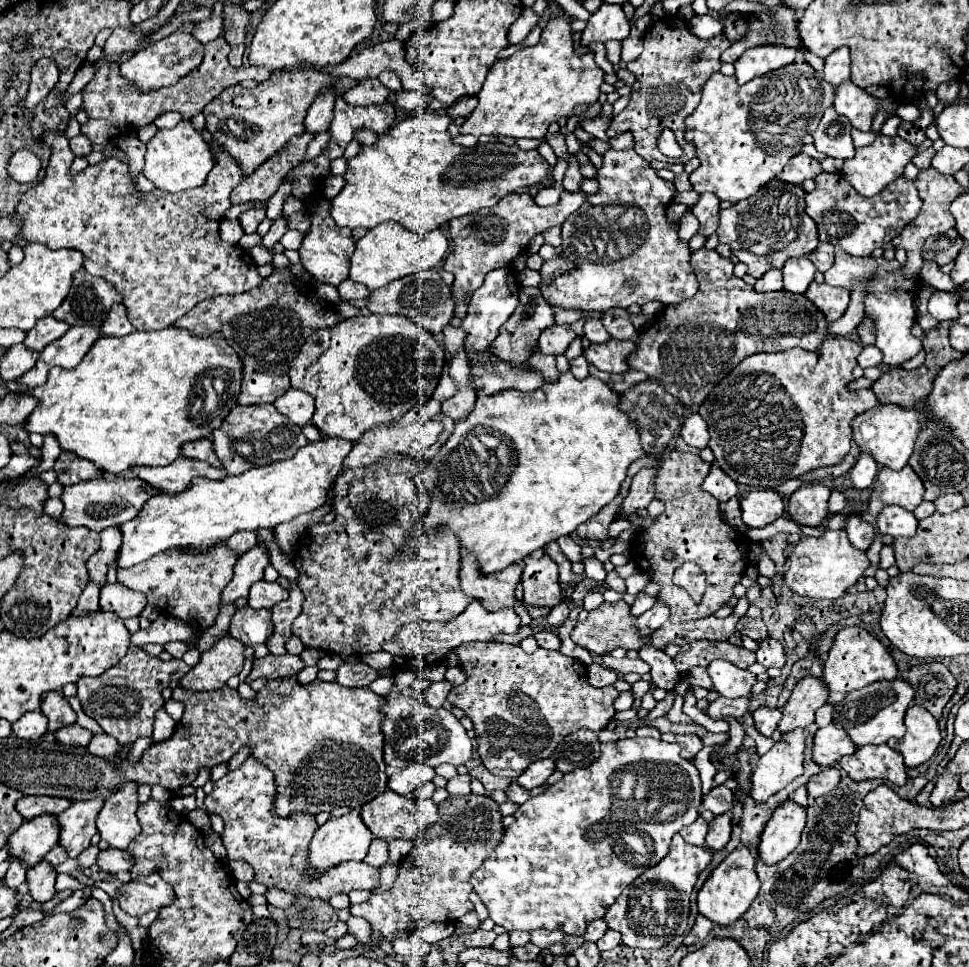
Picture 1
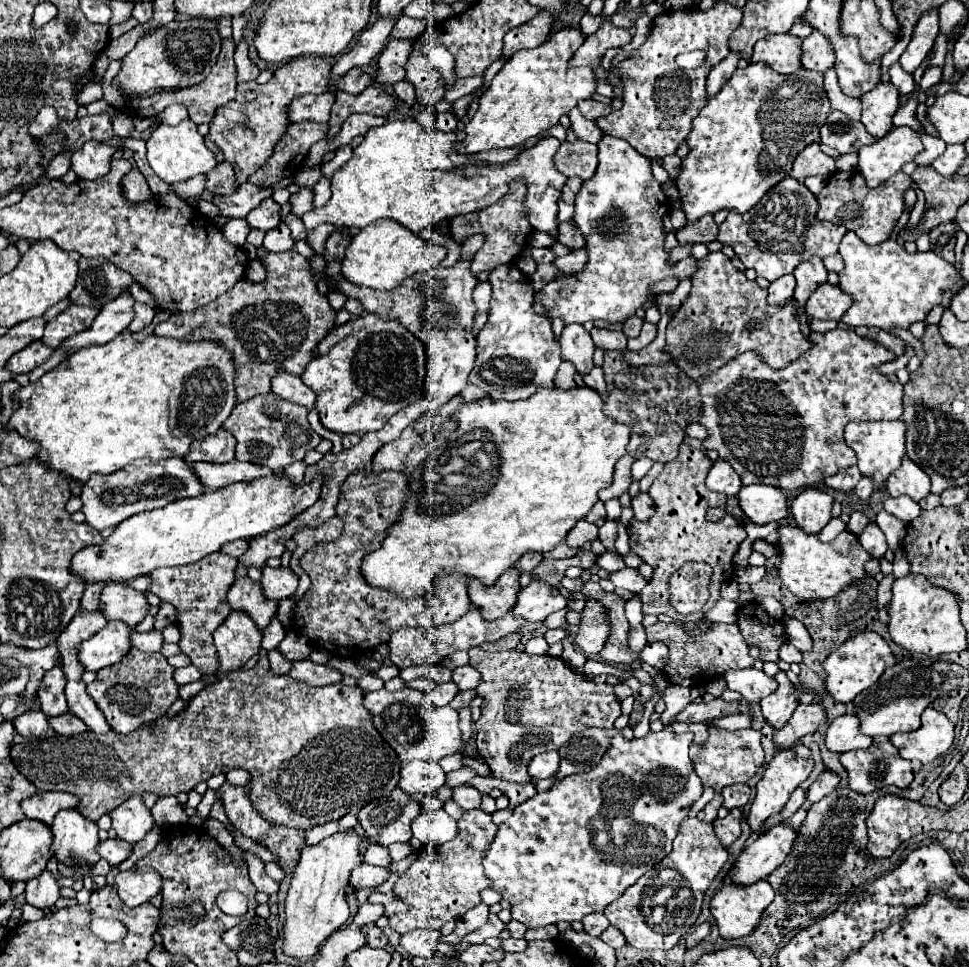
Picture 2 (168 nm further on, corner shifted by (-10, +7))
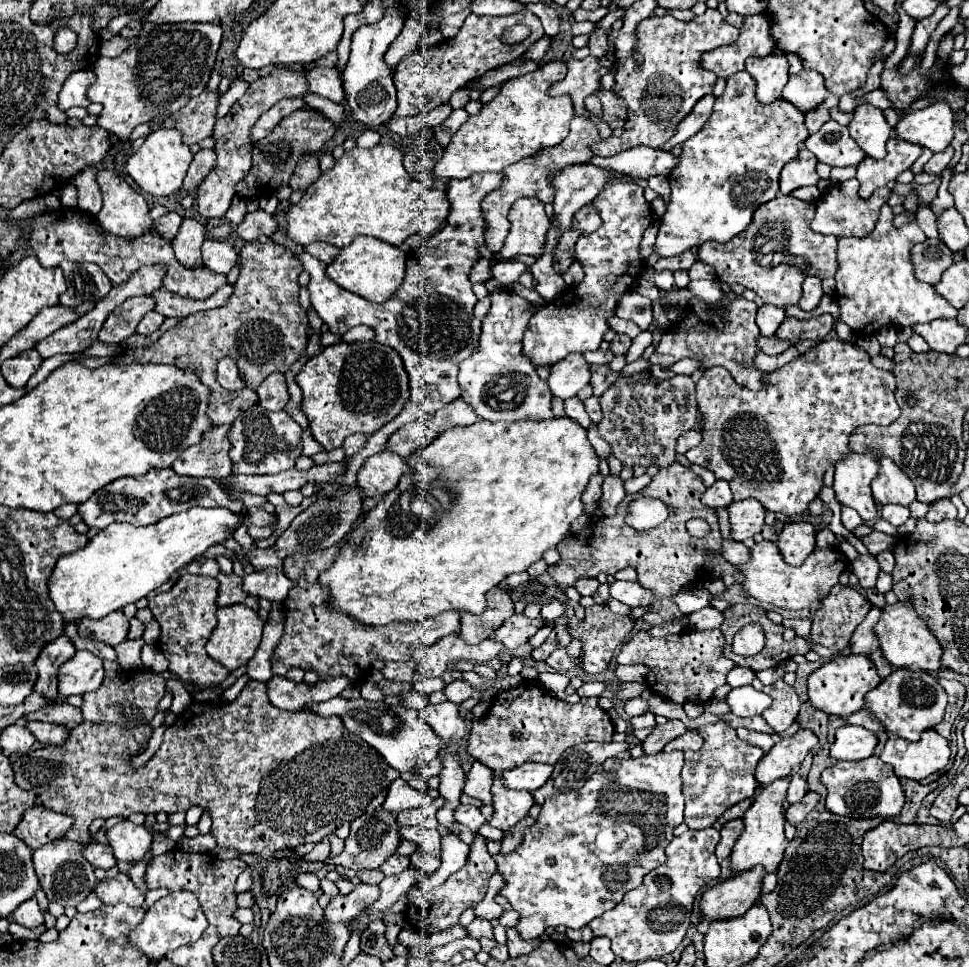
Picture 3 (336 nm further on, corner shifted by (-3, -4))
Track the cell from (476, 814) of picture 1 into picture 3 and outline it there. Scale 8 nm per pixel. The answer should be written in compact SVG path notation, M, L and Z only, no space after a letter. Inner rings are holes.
M477 833L475 841L469 845L469 859L463 869L449 875L449 879L435 889L427 891L425 887L419 887L417 883L409 889L406 910L408 922L415 929L423 929L425 933L437 933L437 931L449 929L451 925L455 925L459 921L459 915L465 909L475 907L479 901L483 901L483 897L487 893L487 881L493 873L495 873L495 861L487 851L487 839Z

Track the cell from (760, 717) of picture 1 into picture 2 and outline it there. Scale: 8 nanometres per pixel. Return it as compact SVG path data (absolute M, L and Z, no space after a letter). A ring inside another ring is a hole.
M779 671L774 679L778 682L778 690L772 692L770 696L766 696L760 702L760 708L762 708L764 718L778 730L790 720L792 712L798 706L798 698L794 694L796 690L794 690L792 682L784 671Z

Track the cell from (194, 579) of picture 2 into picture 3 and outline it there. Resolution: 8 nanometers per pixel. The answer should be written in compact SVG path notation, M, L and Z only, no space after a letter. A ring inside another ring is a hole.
M185 571L169 591L159 593L149 601L149 609L161 625L157 645L169 659L169 671L185 683L195 683L197 687L215 687L229 677L229 671L213 661L205 651L205 643L217 627L217 595L217 579Z

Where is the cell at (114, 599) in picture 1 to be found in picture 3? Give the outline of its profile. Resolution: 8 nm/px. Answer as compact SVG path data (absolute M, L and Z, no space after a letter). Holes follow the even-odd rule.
M113 611L103 619L81 619L79 633L85 637L93 637L105 641L109 645L119 645L127 639L129 633L129 619L123 611Z

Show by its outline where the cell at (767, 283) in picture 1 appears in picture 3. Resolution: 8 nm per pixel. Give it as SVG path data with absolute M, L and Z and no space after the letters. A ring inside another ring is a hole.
M763 305L757 311L757 327L759 327L759 331L761 331L763 337L773 335L783 319L785 319L785 307Z

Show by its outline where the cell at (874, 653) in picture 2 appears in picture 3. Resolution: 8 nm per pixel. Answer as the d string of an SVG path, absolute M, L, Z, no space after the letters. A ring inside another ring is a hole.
M855 653L839 655L809 675L809 681L807 681L809 701L829 715L847 717L863 709L863 699L867 691L875 689L879 683L881 683L881 677L877 673L877 667L867 655L855 655Z

